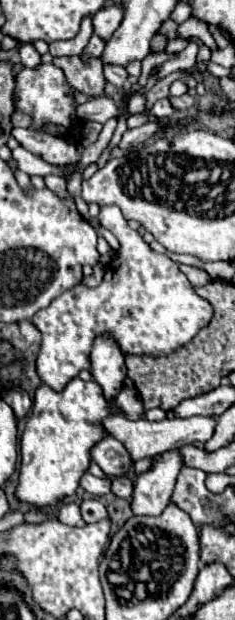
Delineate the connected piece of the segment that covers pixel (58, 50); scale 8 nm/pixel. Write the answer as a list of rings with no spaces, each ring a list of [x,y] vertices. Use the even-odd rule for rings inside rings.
[[[87,17],[83,21],[83,27],[79,31],[79,35],[75,39],[69,41],[55,41],[49,45],[49,53],[53,57],[71,57],[71,55],[79,55],[83,51],[83,47],[87,45],[87,39],[93,35],[91,31],[91,17]]]

